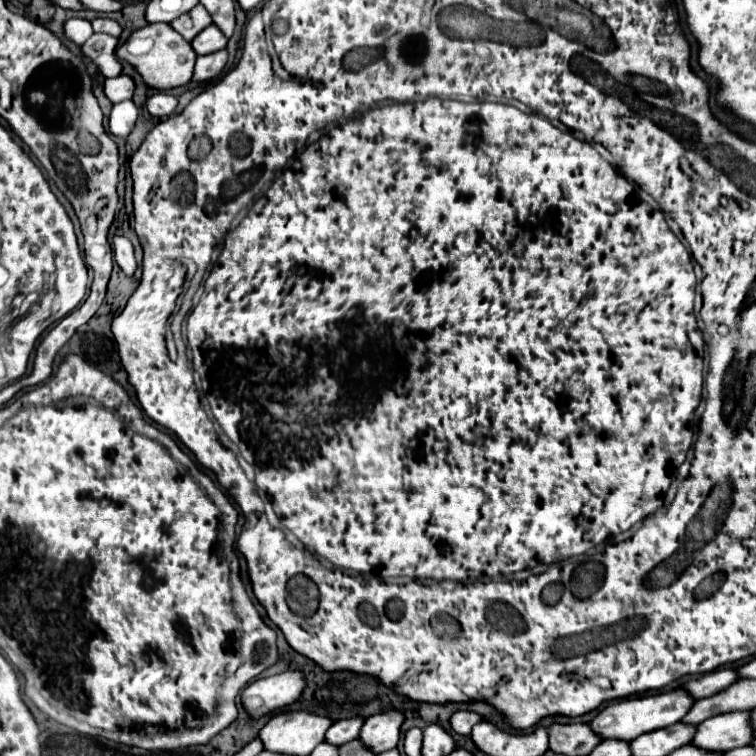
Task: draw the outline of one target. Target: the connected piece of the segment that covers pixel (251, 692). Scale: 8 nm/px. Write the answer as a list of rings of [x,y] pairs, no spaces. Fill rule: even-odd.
[[[292,669],[250,683],[242,693],[242,703],[252,717],[262,717],[298,701],[304,689],[306,675],[298,669]]]

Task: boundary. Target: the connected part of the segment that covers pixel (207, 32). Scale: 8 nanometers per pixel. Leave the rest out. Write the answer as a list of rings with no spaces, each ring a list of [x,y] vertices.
[[[212,23],[208,25],[198,37],[192,39],[192,45],[194,45],[194,51],[198,55],[206,55],[206,53],[214,53],[214,51],[220,51],[224,49],[228,43],[228,39],[224,37],[224,33]]]

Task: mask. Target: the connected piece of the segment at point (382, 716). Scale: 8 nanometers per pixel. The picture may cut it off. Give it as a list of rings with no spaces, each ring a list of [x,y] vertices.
[[[390,709],[384,713],[376,713],[364,721],[360,739],[370,747],[376,755],[388,749],[394,749],[400,739],[400,727],[404,723],[404,713],[398,709]]]

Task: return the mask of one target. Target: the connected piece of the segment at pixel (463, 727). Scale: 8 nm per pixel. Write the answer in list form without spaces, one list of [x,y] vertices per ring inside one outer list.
[[[456,711],[454,717],[450,719],[450,725],[452,725],[452,729],[454,729],[456,733],[460,733],[460,735],[470,735],[472,727],[474,727],[476,723],[480,723],[480,721],[482,721],[482,715],[480,715],[480,713],[474,713],[474,711]]]

